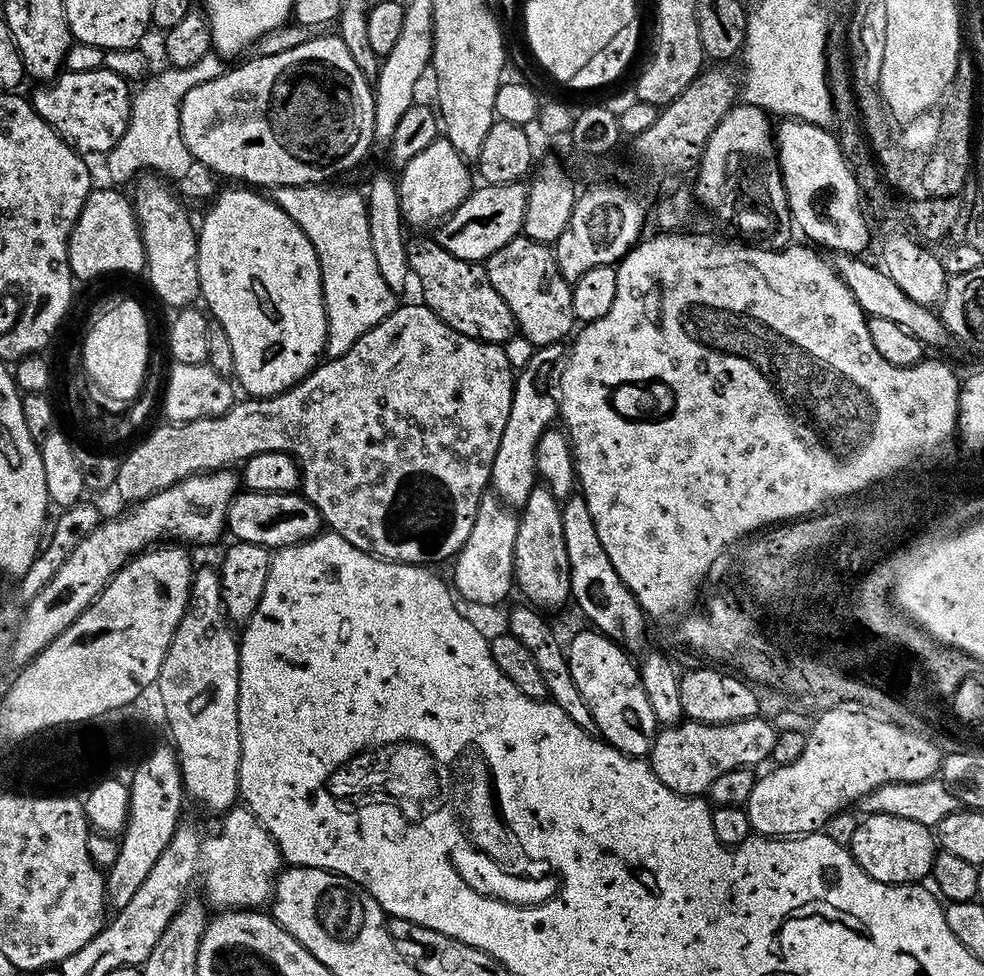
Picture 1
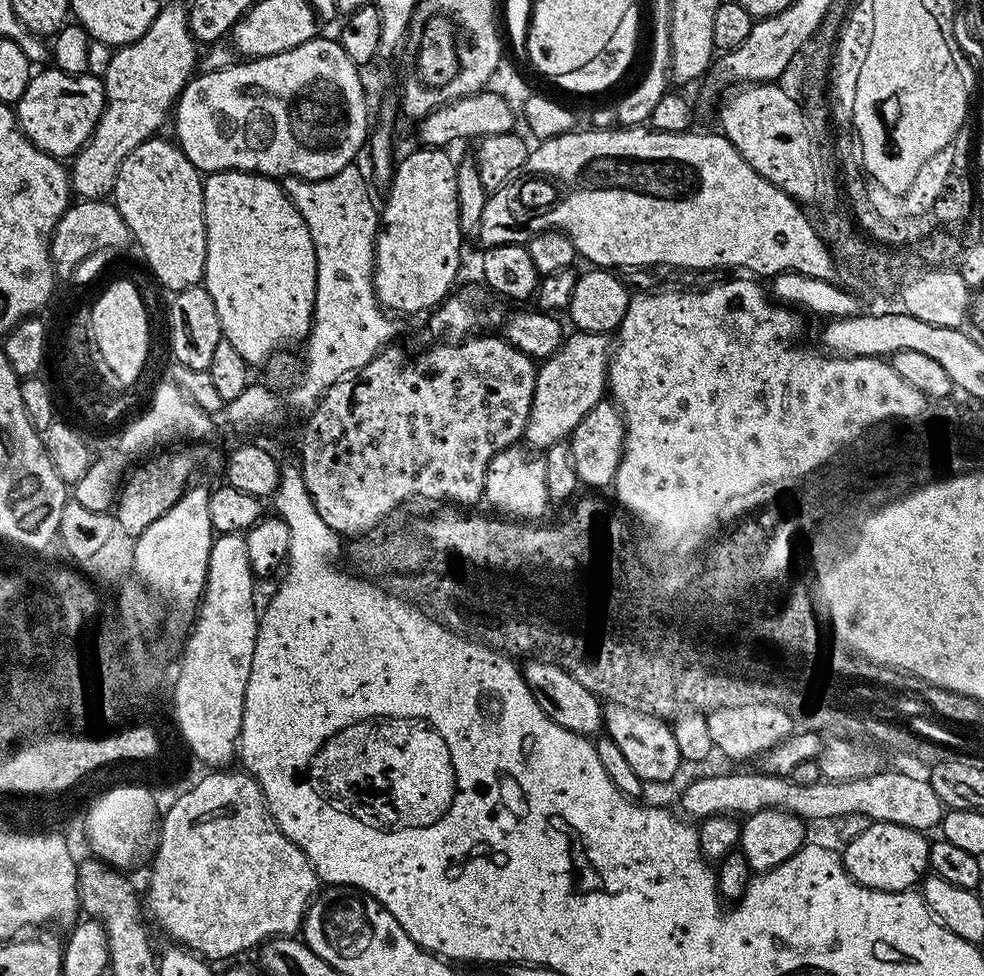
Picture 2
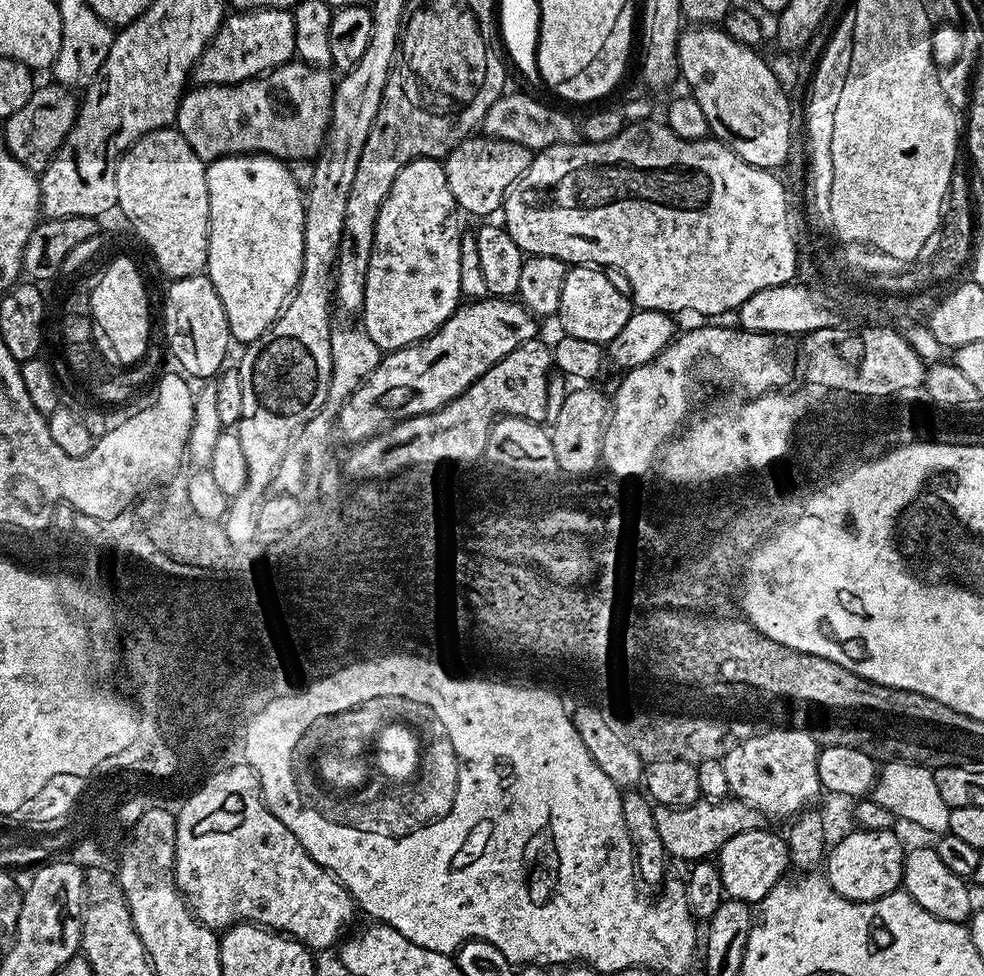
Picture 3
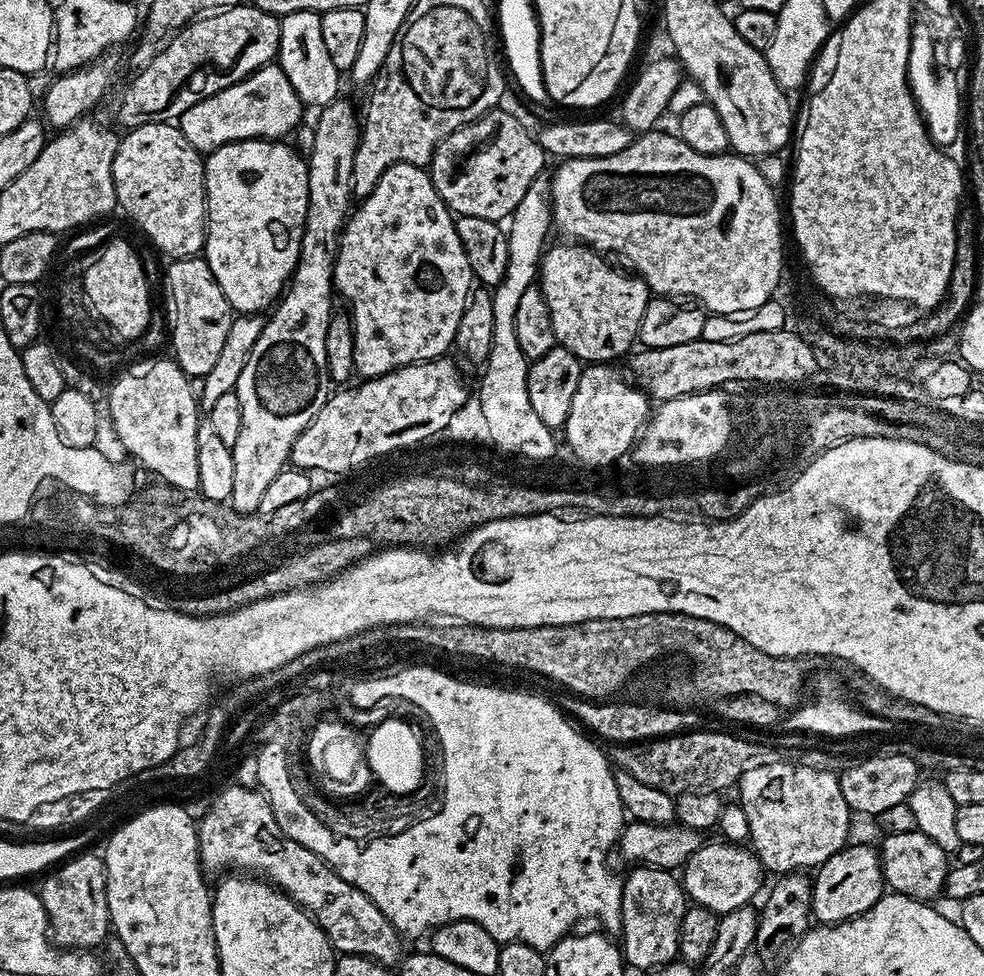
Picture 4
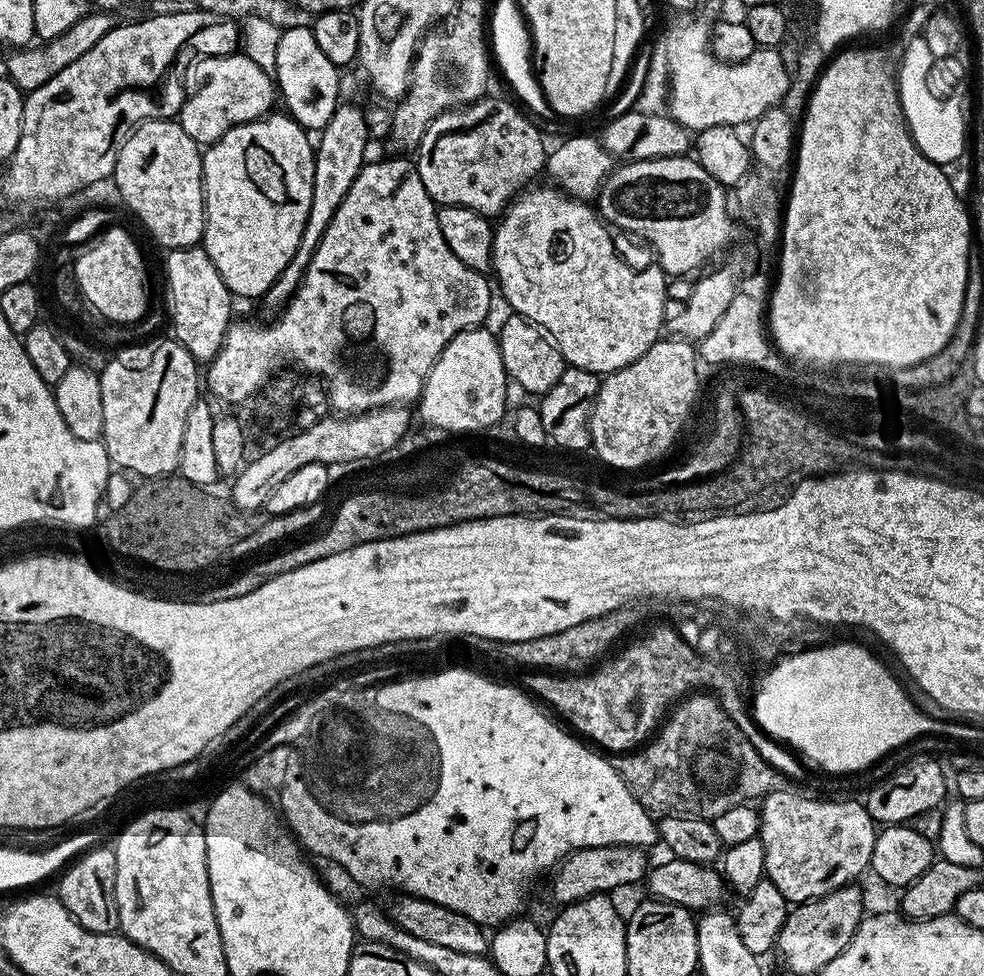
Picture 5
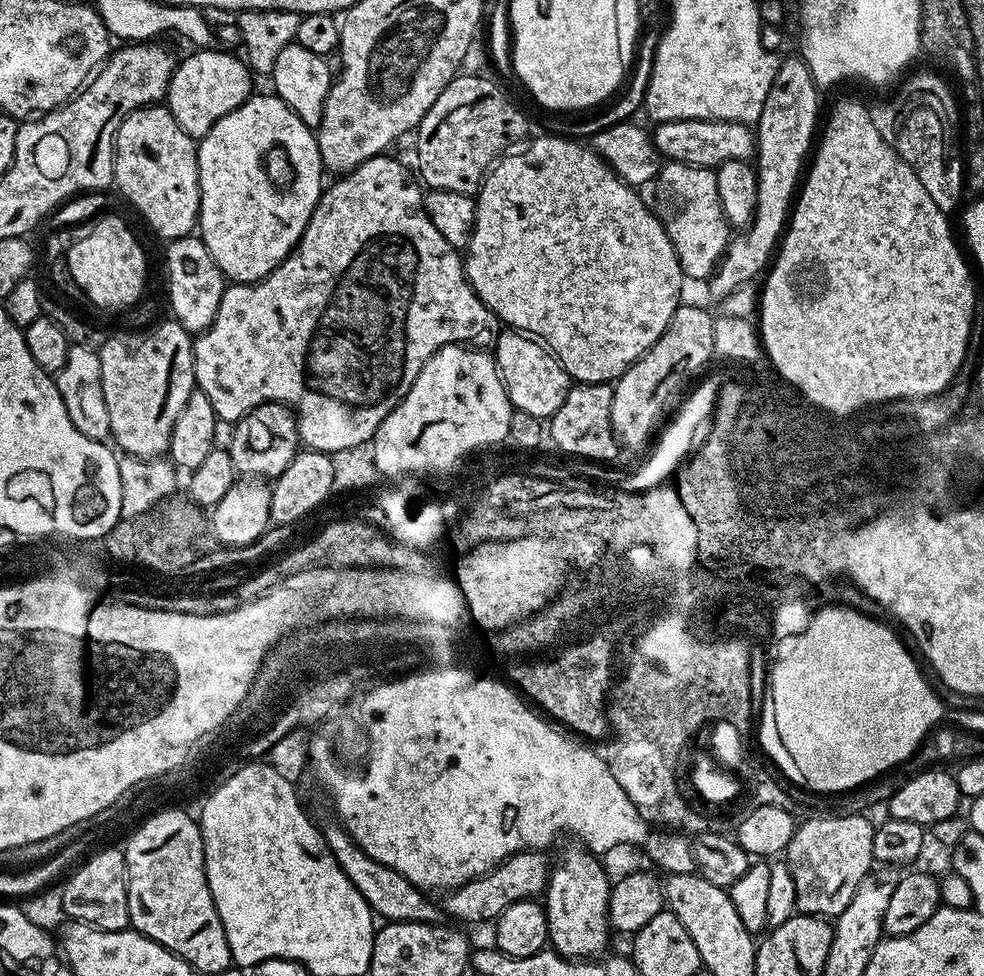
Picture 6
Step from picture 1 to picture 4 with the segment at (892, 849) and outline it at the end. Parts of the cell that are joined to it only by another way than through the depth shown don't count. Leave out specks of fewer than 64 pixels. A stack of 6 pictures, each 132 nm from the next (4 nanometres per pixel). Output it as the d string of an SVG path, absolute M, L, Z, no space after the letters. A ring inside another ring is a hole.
M849 843L830 858L826 858L826 862L815 869L812 915L821 925L835 926L870 910L885 892L884 871L880 865L879 851L871 844Z

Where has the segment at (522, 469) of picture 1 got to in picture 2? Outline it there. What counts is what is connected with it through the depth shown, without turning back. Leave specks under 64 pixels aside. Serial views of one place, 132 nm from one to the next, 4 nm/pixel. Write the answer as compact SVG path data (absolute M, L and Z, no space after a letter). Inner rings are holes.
M579 330L565 335L559 350L536 369L530 418L524 427L523 439L532 448L546 450L571 437L572 431L601 403L606 396L610 340L602 332Z

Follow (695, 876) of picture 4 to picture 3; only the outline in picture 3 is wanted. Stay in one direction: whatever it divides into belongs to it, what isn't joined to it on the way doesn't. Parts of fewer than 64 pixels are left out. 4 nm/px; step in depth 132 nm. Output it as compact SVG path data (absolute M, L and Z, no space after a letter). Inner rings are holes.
M761 826L746 834L738 834L730 838L730 842L722 845L718 853L718 865L721 872L722 886L725 893L733 900L745 900L753 906L770 894L770 890L789 871L788 842L783 835L767 832Z

